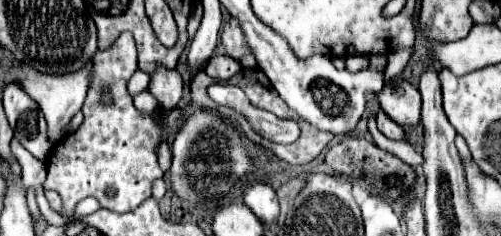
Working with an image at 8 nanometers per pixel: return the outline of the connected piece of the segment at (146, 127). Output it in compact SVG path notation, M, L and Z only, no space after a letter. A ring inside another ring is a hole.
M125 31L121 35L121 39L117 39L107 51L97 51L93 57L93 71L91 71L91 83L89 83L89 91L85 97L85 103L81 107L83 113L83 123L81 127L71 133L65 135L51 151L49 159L47 159L47 181L45 181L45 189L53 189L61 195L63 201L63 217L71 219L75 213L75 205L85 199L85 197L95 197L99 201L99 205L103 209L115 211L115 213L127 213L133 211L141 201L145 201L147 197L151 197L151 185L155 179L163 177L163 171L159 169L157 163L157 149L161 145L161 141L167 141L171 133L177 131L177 127L181 125L181 109L173 109L167 119L157 119L155 115L143 115L133 107L133 99L127 93L127 81L129 77L137 71L137 49L135 49L135 39L129 31ZM103 87L107 87L111 91L113 101L109 105L101 103L101 91Z

